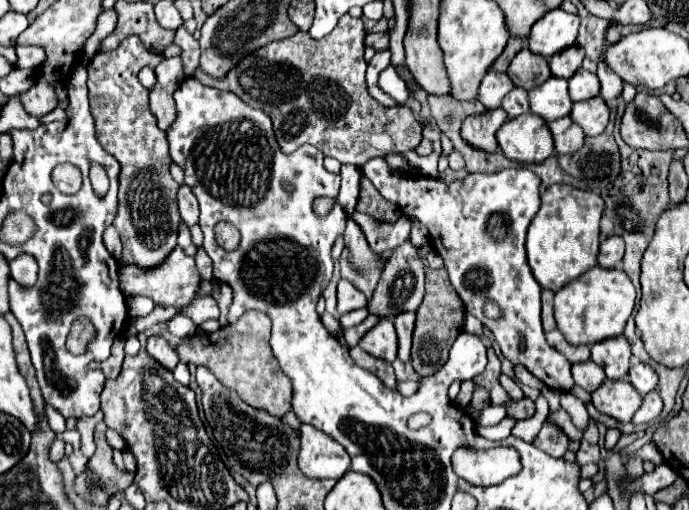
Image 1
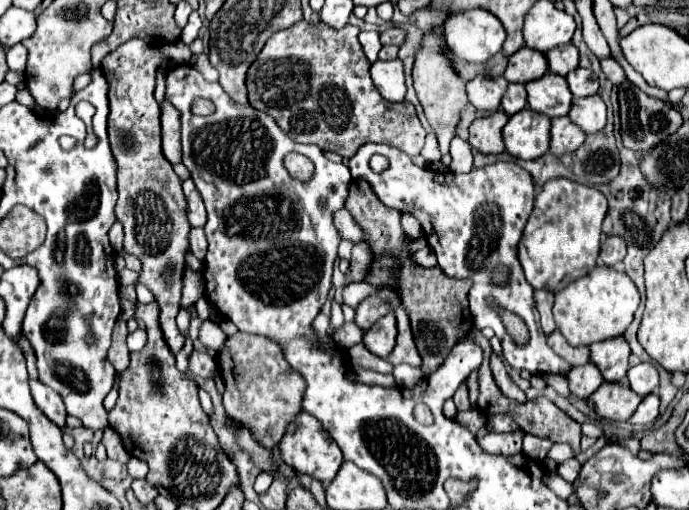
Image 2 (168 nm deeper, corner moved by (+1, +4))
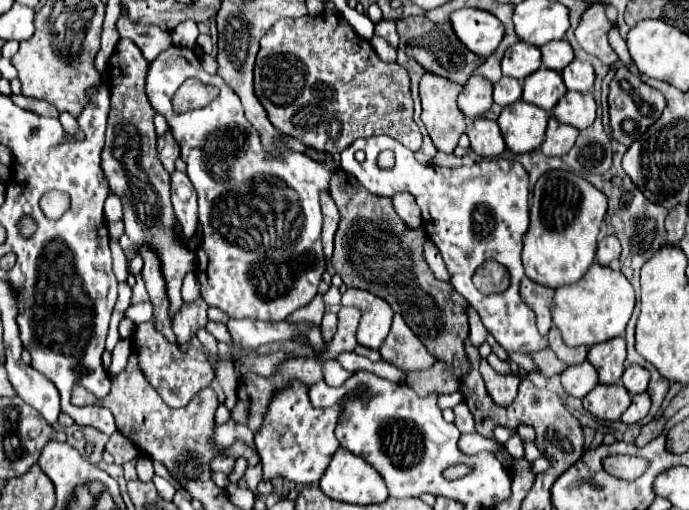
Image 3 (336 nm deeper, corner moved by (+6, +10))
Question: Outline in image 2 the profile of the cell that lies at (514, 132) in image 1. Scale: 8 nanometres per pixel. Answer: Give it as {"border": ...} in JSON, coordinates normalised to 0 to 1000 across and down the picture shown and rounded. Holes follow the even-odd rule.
{"border":[[[768,212],[739,227],[730,251],[736,298],[753,314],[785,310],[797,294],[797,251],[800,235]]]}

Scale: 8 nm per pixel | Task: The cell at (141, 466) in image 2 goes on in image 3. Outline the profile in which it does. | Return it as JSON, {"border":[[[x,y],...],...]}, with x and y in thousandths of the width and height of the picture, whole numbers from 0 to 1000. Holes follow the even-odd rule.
{"border":[[[200,894],[200,906],[197,906],[197,929],[200,929],[200,937],[203,937],[206,945],[218,941],[221,929],[224,929],[224,922],[221,922],[221,902],[212,898],[212,894]]]}

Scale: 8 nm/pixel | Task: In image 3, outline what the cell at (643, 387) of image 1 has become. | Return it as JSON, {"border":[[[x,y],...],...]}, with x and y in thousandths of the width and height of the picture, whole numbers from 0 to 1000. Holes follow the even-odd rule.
{"border":[[[914,714],[906,733],[903,733],[903,753],[906,761],[920,776],[920,773],[929,773],[929,769],[938,769],[940,761],[940,745],[943,745],[943,733],[935,718],[929,714]]]}

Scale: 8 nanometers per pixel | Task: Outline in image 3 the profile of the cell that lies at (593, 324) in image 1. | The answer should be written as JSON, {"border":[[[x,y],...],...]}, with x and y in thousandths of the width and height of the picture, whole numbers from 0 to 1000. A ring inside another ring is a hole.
{"border":[[[859,518],[839,553],[807,565],[801,627],[810,639],[819,675],[859,678],[906,655],[917,608],[920,608],[920,565],[911,557],[909,541],[882,522]]]}

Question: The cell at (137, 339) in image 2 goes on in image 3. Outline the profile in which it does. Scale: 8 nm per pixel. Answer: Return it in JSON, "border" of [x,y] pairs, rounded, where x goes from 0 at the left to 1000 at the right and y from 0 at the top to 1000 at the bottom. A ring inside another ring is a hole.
{"border":[[[209,592],[209,596],[197,596],[197,600],[189,600],[181,612],[181,622],[187,624],[200,639],[206,631],[215,631],[221,624],[221,604],[218,604],[218,592]]]}

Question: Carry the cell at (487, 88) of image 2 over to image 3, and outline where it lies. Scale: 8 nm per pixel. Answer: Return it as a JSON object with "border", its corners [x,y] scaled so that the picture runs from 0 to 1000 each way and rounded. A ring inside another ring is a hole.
{"border":[[[688,145],[665,184],[665,208],[676,227],[694,231],[714,208],[714,161]]]}

